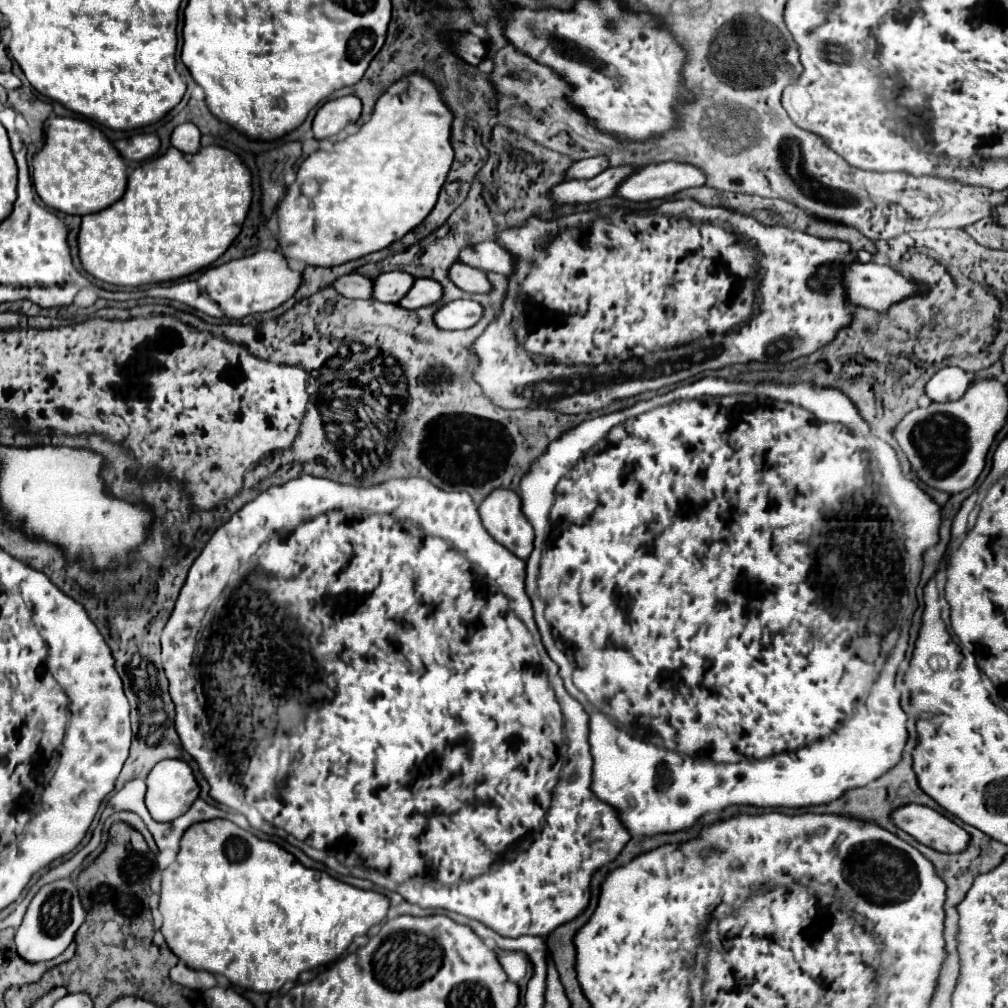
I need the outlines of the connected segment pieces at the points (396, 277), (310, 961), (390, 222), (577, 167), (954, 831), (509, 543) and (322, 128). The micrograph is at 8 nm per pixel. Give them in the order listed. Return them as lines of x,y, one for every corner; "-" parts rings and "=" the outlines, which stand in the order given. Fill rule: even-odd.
386,272
374,280
374,298
380,302
400,302
400,296
412,288
414,276
408,272
=
208,820
208,822
198,822
198,824
192,824
182,840
180,840
180,852
178,852
178,858
172,866
168,866
164,872
162,872
162,890
160,890
160,914
164,918
162,922
162,928
160,932
164,934
166,938
166,944
168,948
178,956
182,958
190,968
204,968
208,972
214,972
214,974
224,974
232,984
236,986
242,986
246,990
254,990
254,992
278,992
286,982
296,982
300,972
304,970
310,970
310,968
316,968
320,964
326,964
330,960
338,960
344,950
352,944
352,940
356,936
362,936
362,934
368,934
368,930
376,924
380,924
386,914
388,914
388,906
390,906
390,900
388,896
380,894
380,892
374,892
374,890
360,890
360,888
354,888
350,884
344,884
324,872
318,872
318,870
312,870
312,868
306,868
302,866
290,852
282,850
278,844
274,842
266,842
266,840
260,840
256,838
254,834
250,834
248,830
242,830
240,826
236,826
234,822
230,820
-
282,904
288,904
288,912
282,908
=
410,74
402,80
398,80
396,84
392,84
376,102
372,118
360,126
360,130
354,136
348,136
340,142
334,144
334,148
330,152
322,152
316,150
314,154
310,154
298,168
296,172
296,180
286,188
286,196
284,200
276,206
276,218
278,218
278,246
282,250
282,254
290,260
302,262
304,266
338,266
356,258
362,258
370,252
382,250
386,246
390,246
392,242
400,240
406,232
410,232
414,226
418,226
434,208
438,192
446,180
446,174
450,170
452,164
452,146
450,146
450,124
452,124
452,112
448,110
448,106
442,102
440,92
436,90
436,86
430,80
424,80
422,74
=
596,156
596,158
586,158
586,160
578,160
574,162
568,172
566,172
566,178
568,180
586,180
586,178
594,178
596,174
604,172
608,168
608,162
604,156
=
922,804
898,806
890,812
890,820
894,826
914,836
920,844
938,852
962,852
970,838
958,824
=
496,488
478,506
486,532
512,554
528,560
534,542
532,524
520,510
520,496
514,490
=
342,96
336,100
328,100
314,116
312,132
316,140
324,140
328,136
340,134
346,124
354,124
360,118
362,104
356,96

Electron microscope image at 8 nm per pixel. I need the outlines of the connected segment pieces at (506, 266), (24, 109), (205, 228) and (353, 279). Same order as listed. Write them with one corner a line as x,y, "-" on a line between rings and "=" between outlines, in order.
482,242
474,248
462,250
460,262
472,264
472,268
484,270
484,272
500,272
500,274
514,274
516,270
516,258
500,246
500,242
=
22,88
12,90
12,92
8,94
8,102
10,102
10,106
12,106
18,114
22,114
22,116
26,118
28,128
30,128
30,138
32,138
32,142
40,148
42,142
44,142
42,124
44,124
44,120
48,118
48,114
52,112
52,106
50,106
48,102
38,100
38,98
32,96
32,94
28,94
28,96
22,94
=
220,146
200,148
196,154
184,154
176,148
168,148
164,156
144,162
130,174
128,188
118,202
100,212
82,216
78,258
88,274
114,286
138,288
190,276
210,266
226,252
232,240
240,234
250,200
250,172
236,154
=
358,272
338,278
332,286
346,298
360,298
360,300
372,298
372,278
366,278

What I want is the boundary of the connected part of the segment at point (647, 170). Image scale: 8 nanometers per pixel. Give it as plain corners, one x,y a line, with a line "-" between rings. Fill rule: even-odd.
662,162
656,166
644,166
630,174
616,188
614,196
630,202
650,202
656,198
674,196
680,190
702,186
704,174
690,164

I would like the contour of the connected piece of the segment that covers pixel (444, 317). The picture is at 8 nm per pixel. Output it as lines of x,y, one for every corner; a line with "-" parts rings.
454,300
444,304
434,314
434,322
438,328
444,328
444,330
466,330
466,328
472,328
482,314
484,314
484,308
478,302

